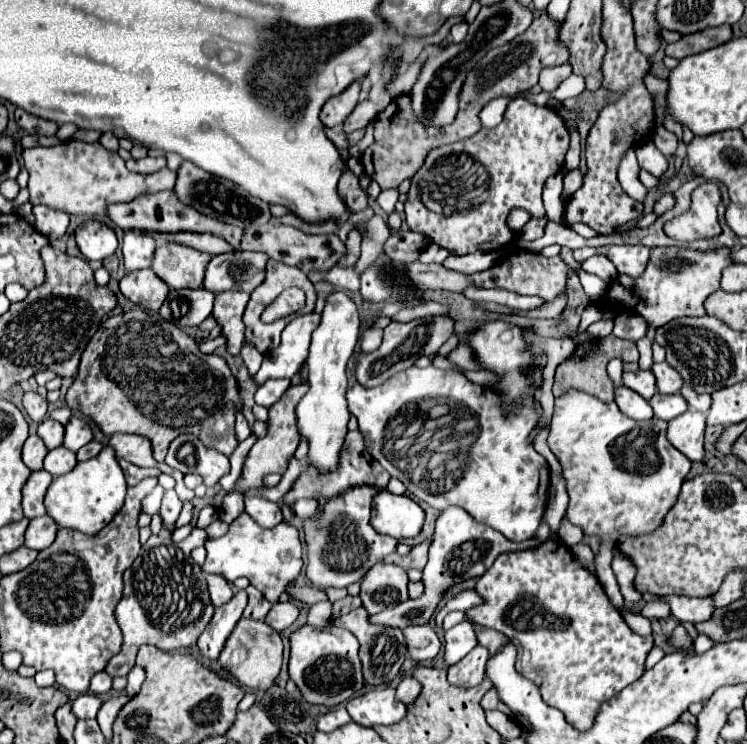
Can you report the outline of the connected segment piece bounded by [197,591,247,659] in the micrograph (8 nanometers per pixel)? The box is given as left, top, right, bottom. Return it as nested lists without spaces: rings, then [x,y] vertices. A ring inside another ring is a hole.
[[[237,591],[229,599],[229,603],[225,603],[225,605],[215,609],[215,615],[209,621],[209,627],[201,633],[201,637],[197,641],[203,657],[209,657],[209,659],[217,659],[219,657],[227,637],[231,635],[233,627],[241,619],[241,613],[243,613],[245,605],[247,605],[247,593],[245,591]]]

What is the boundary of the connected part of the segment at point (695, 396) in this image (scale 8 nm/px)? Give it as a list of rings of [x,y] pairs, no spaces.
[[[683,387],[679,393],[685,397],[685,401],[689,403],[691,409],[707,411],[707,409],[711,407],[711,395],[699,395],[699,393],[695,393],[691,387]]]

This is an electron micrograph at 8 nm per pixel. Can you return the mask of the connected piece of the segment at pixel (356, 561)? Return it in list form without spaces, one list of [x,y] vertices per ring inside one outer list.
[[[353,487],[343,497],[329,501],[325,509],[321,509],[315,499],[299,499],[293,505],[295,515],[305,525],[309,547],[307,577],[315,587],[349,587],[351,583],[363,579],[365,571],[369,571],[375,563],[393,553],[397,541],[393,537],[377,533],[369,523],[371,499],[375,495],[377,489]]]

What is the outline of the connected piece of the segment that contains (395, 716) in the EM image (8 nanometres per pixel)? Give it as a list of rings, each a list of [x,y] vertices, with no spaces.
[[[395,689],[367,691],[347,701],[351,719],[359,725],[393,725],[405,717],[405,705],[395,697]]]

